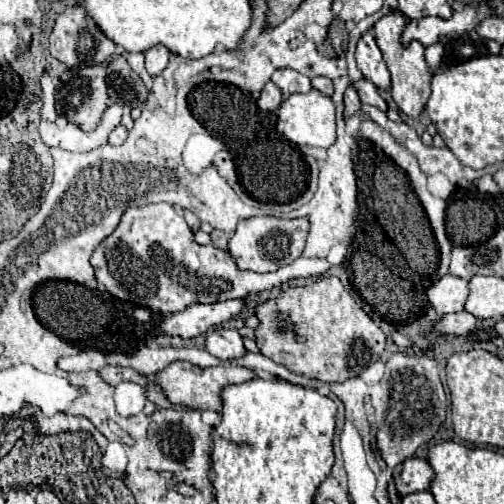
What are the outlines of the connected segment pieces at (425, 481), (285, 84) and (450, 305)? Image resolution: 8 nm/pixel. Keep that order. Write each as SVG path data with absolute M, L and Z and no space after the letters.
M412 457L402 463L402 473L396 479L396 489L402 497L416 491L428 491L430 479L434 479L434 469L430 463L426 463L426 459Z
M278 69L272 75L272 81L282 89L284 95L292 95L292 93L308 93L312 91L312 83L306 75L294 71L294 69Z
M444 275L426 291L426 297L438 315L446 315L446 313L464 311L468 293L470 293L468 281L454 275Z

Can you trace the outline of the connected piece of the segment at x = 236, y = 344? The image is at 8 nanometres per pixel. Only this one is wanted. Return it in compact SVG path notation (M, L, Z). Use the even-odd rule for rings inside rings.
M236 329L208 331L206 349L208 349L208 353L212 353L214 357L218 357L222 361L238 359L238 357L248 353L246 347L244 347L244 341L242 341L242 337L240 337L240 333Z

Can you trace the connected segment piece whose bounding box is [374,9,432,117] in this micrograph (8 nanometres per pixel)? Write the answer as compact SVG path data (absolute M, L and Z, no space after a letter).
M392 9L388 15L384 15L382 19L378 19L374 23L374 35L376 35L376 41L378 41L378 47L382 49L384 53L384 61L388 65L388 71L392 75L392 87L390 87L390 93L392 93L392 99L396 101L396 105L400 107L400 111L408 117L418 117L430 97L430 69L424 61L424 47L422 43L414 41L414 43L408 43L404 45L402 43L402 31L406 27L406 17Z

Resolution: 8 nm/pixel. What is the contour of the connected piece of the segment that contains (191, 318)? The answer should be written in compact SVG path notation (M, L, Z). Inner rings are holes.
M228 299L212 305L190 305L188 309L164 317L160 331L168 335L178 335L184 339L198 337L212 327L218 327L242 313L246 299Z

